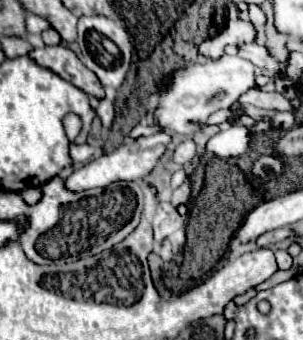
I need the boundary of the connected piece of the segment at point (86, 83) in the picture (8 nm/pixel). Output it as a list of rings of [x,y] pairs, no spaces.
[[[55,45],[55,47],[33,49],[29,53],[29,57],[37,65],[41,65],[41,67],[53,71],[53,73],[57,73],[65,81],[69,81],[75,87],[79,87],[89,97],[95,97],[95,99],[103,99],[105,97],[103,85],[99,83],[97,75],[93,75],[93,71],[89,71],[69,47]]]

